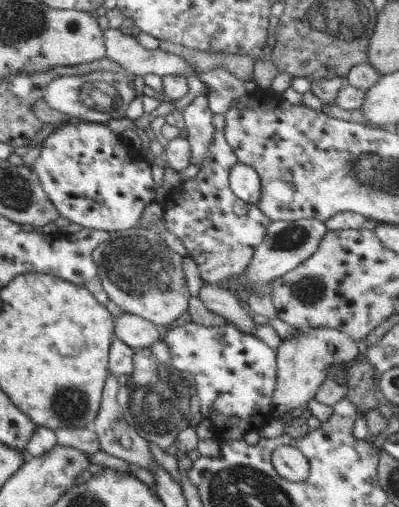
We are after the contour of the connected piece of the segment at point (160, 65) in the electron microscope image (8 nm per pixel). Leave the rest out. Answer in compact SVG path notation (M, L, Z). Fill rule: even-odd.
M120 29L103 30L105 41L105 58L114 61L126 73L135 76L154 74L160 78L166 75L182 75L186 78L194 68L179 56L162 51L162 49L145 49L137 38L122 34Z

